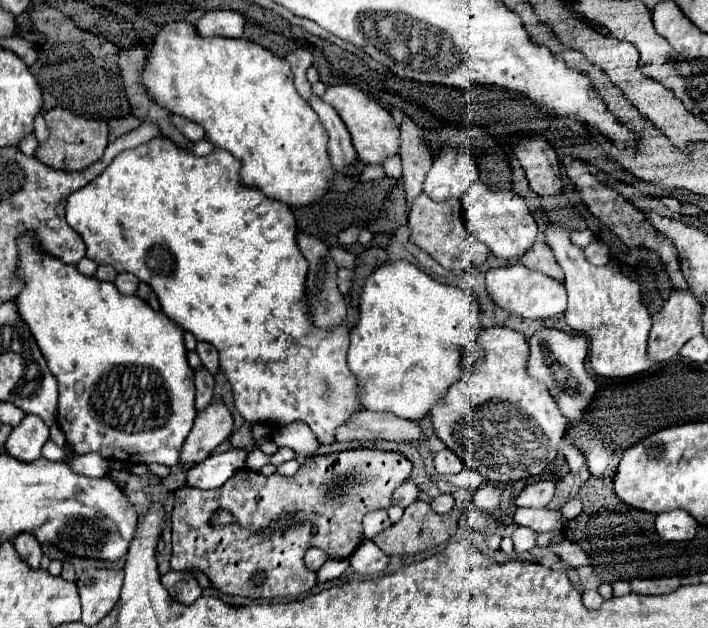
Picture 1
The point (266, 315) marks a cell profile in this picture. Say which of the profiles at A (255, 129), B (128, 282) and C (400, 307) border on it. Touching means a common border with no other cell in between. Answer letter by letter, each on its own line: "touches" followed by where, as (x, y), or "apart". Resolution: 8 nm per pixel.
A: touches (250, 187)
B: touches (131, 273)
C: touches (352, 371)

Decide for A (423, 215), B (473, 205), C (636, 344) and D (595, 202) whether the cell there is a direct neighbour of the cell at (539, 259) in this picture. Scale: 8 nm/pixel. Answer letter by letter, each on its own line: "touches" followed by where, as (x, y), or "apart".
A: apart
B: touches (528, 249)
C: touches (554, 256)
D: apart

